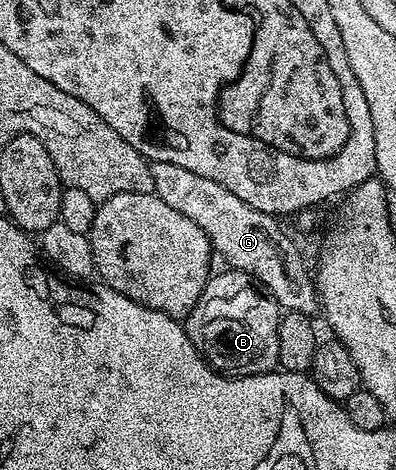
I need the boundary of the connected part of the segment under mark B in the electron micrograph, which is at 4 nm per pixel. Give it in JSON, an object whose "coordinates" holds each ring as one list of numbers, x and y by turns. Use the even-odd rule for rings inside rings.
{"coordinates":[[225,271,211,275,196,306,186,315,188,338,211,368,227,376,259,376,275,371,280,354,278,304,252,274]]}

